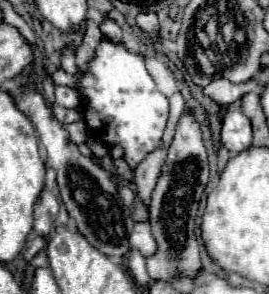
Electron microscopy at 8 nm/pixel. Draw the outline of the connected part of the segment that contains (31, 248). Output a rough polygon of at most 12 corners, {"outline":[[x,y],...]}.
{"outline":[[42,235],[30,239],[24,259],[30,261],[40,249],[44,249],[46,239]]}

